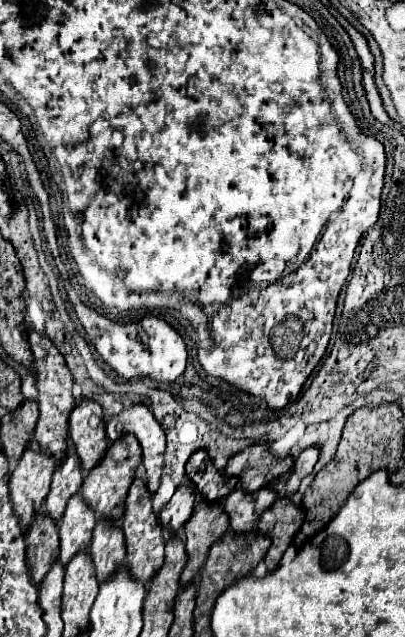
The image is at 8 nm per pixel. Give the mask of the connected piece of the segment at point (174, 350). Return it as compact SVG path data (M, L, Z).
M71 299L71 303L91 343L103 357L103 361L125 381L131 381L137 377L149 377L153 381L173 383L179 375L183 375L185 361L187 361L187 347L183 337L165 321L157 317L147 317L139 323L113 323L103 315L99 315L97 311L91 311L85 305L85 301Z

